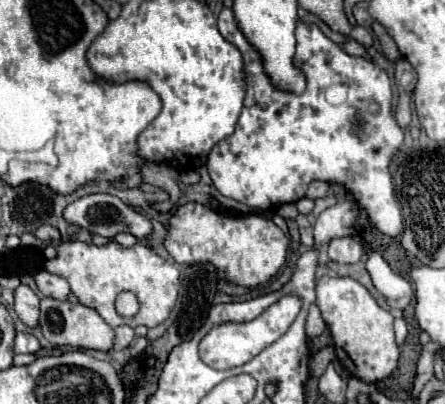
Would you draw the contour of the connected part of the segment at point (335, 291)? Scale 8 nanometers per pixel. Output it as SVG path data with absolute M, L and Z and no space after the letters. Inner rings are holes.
M324 276L316 284L316 306L324 322L330 326L334 338L335 354L348 374L364 380L378 382L388 378L398 366L398 344L392 330L392 314L378 306L372 294L354 278Z

